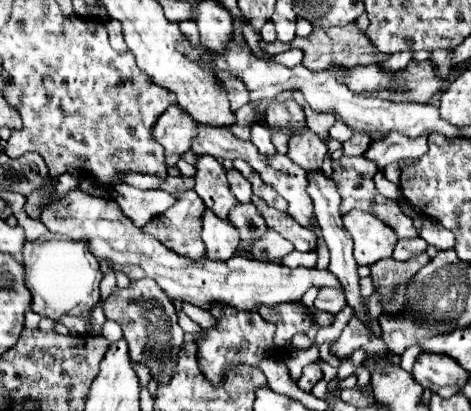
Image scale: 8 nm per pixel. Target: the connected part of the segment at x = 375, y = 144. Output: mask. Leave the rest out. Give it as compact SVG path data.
M390 132L380 140L372 140L362 158L372 158L372 162L376 162L378 166L388 166L404 158L420 158L424 152L426 152L426 134L418 138L408 138L404 134Z

